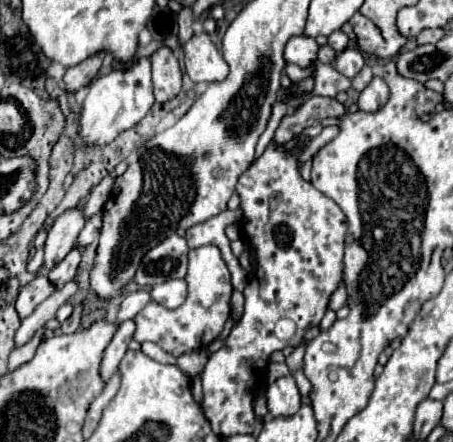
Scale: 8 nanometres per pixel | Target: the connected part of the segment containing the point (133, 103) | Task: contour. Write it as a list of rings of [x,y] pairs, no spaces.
[[[140,58],[136,64],[114,70],[102,78],[96,78],[90,86],[88,96],[82,102],[80,110],[80,128],[78,128],[78,146],[106,146],[120,132],[136,126],[152,108],[152,78],[150,78],[150,60]]]

